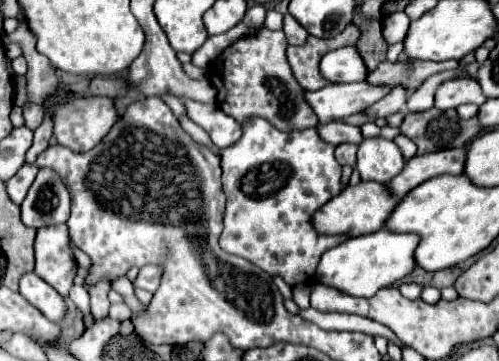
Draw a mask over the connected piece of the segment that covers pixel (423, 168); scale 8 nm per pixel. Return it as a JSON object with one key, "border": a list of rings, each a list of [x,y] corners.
{"border":[[[445,149],[427,155],[415,155],[405,163],[403,171],[389,183],[389,189],[393,195],[403,199],[411,189],[415,189],[417,185],[421,185],[431,177],[443,173],[453,173],[453,175],[463,173],[465,157],[467,149]]]}

